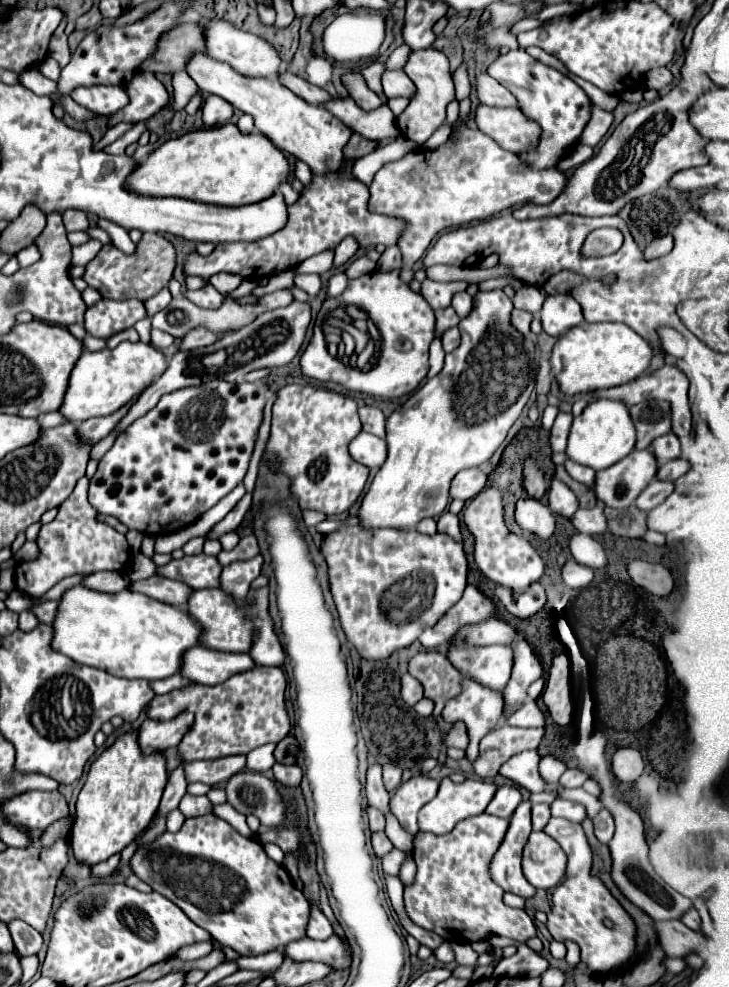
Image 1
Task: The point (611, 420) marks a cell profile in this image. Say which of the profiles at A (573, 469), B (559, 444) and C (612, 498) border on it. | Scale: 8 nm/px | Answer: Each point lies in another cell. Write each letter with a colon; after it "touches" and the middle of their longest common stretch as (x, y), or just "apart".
A: touches (580, 463)
B: touches (568, 434)
C: touches (616, 461)

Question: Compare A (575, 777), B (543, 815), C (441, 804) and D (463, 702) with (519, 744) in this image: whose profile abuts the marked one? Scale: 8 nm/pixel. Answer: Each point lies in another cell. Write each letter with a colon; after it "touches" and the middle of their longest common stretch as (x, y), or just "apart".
A: apart
B: apart
C: touches (482, 778)
D: touches (482, 738)

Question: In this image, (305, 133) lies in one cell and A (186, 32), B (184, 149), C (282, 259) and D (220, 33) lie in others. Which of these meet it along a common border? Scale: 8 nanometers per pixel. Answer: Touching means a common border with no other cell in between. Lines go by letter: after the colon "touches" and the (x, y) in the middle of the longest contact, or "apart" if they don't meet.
A: touches (195, 57)
B: touches (269, 138)
C: touches (325, 175)
D: touches (239, 72)

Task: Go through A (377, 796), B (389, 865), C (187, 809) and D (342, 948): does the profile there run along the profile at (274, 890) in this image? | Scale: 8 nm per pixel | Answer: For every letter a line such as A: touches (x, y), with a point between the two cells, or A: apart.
A: apart
B: apart
C: touches (199, 816)
D: touches (295, 940)

